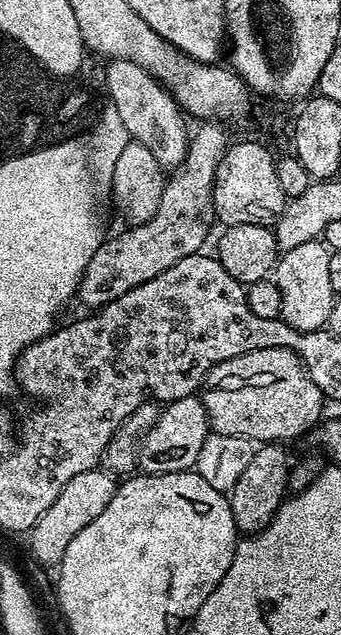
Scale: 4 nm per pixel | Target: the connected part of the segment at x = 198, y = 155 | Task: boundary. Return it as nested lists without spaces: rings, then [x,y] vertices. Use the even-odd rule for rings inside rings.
[[[205,121],[200,124],[198,131],[192,132],[189,149],[180,167],[176,168],[168,176],[165,188],[163,189],[163,201],[159,201],[159,209],[155,209],[155,217],[151,221],[134,226],[132,229],[125,229],[122,235],[114,239],[106,238],[97,252],[87,261],[87,269],[81,278],[81,284],[77,287],[76,298],[81,299],[85,309],[96,309],[123,297],[131,289],[151,281],[163,269],[171,269],[175,261],[183,261],[183,257],[191,257],[202,250],[201,247],[209,239],[209,230],[215,227],[215,216],[213,213],[213,174],[219,165],[221,156],[225,154],[225,148],[229,146],[230,136],[225,136],[225,131],[220,122]]]

